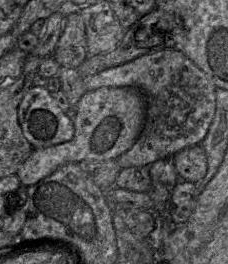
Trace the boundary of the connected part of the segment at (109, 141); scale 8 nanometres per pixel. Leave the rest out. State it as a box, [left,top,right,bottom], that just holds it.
[16,87,147,187]

